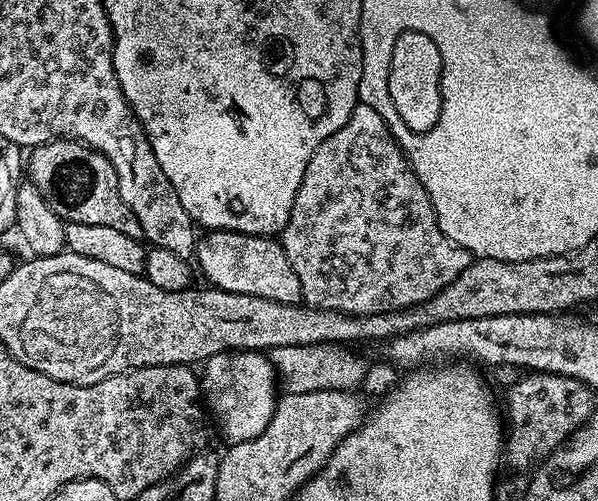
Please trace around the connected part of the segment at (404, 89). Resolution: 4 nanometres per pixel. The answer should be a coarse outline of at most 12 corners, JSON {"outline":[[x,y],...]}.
{"outline":[[421,31],[394,41],[388,88],[406,127],[441,116],[441,54]]}

